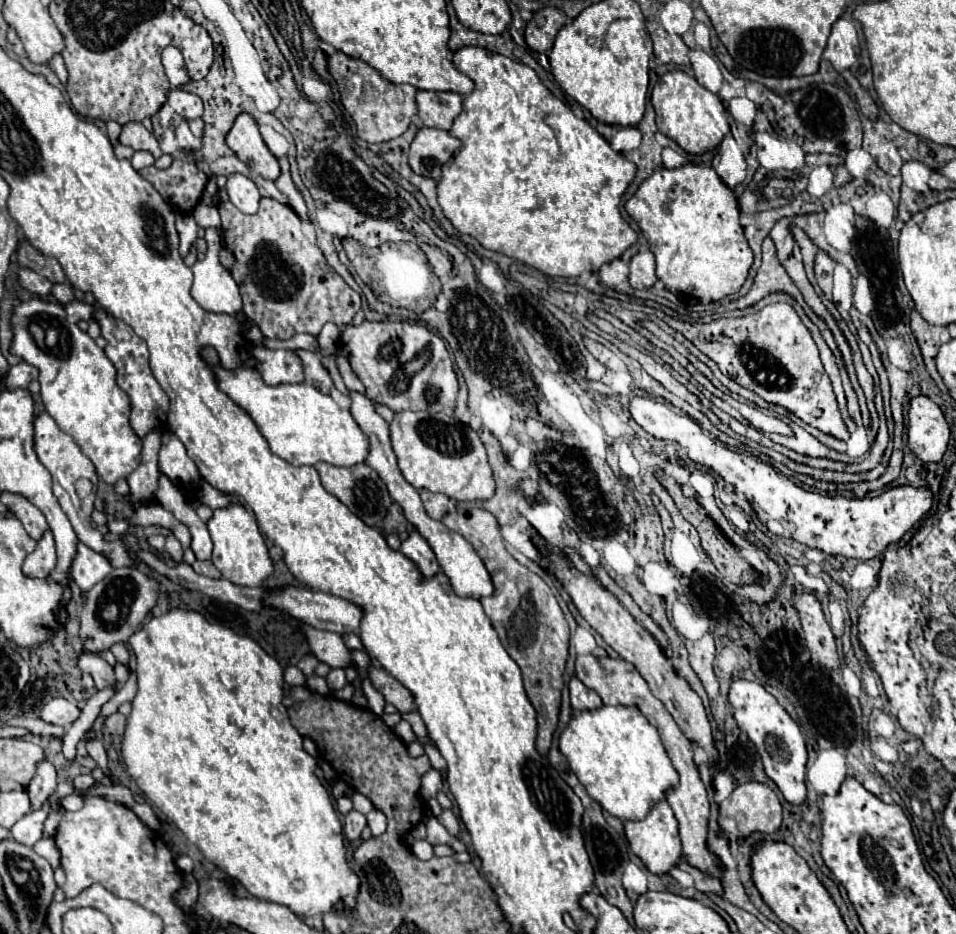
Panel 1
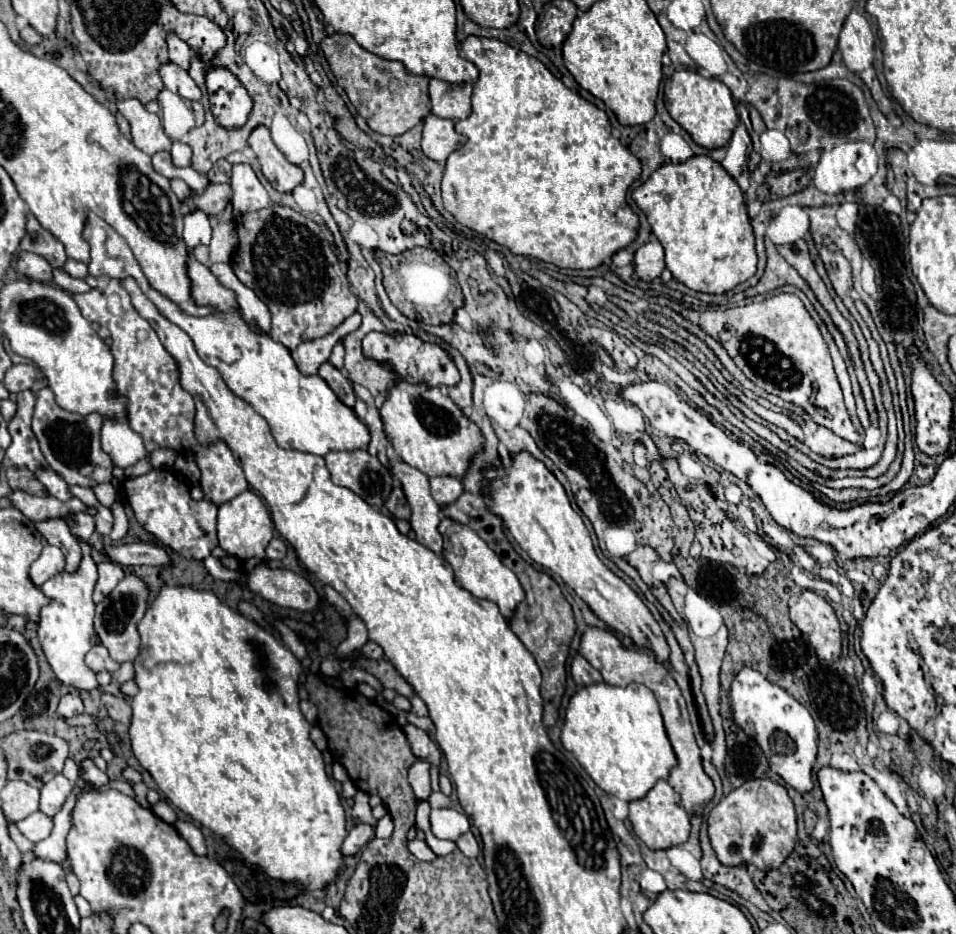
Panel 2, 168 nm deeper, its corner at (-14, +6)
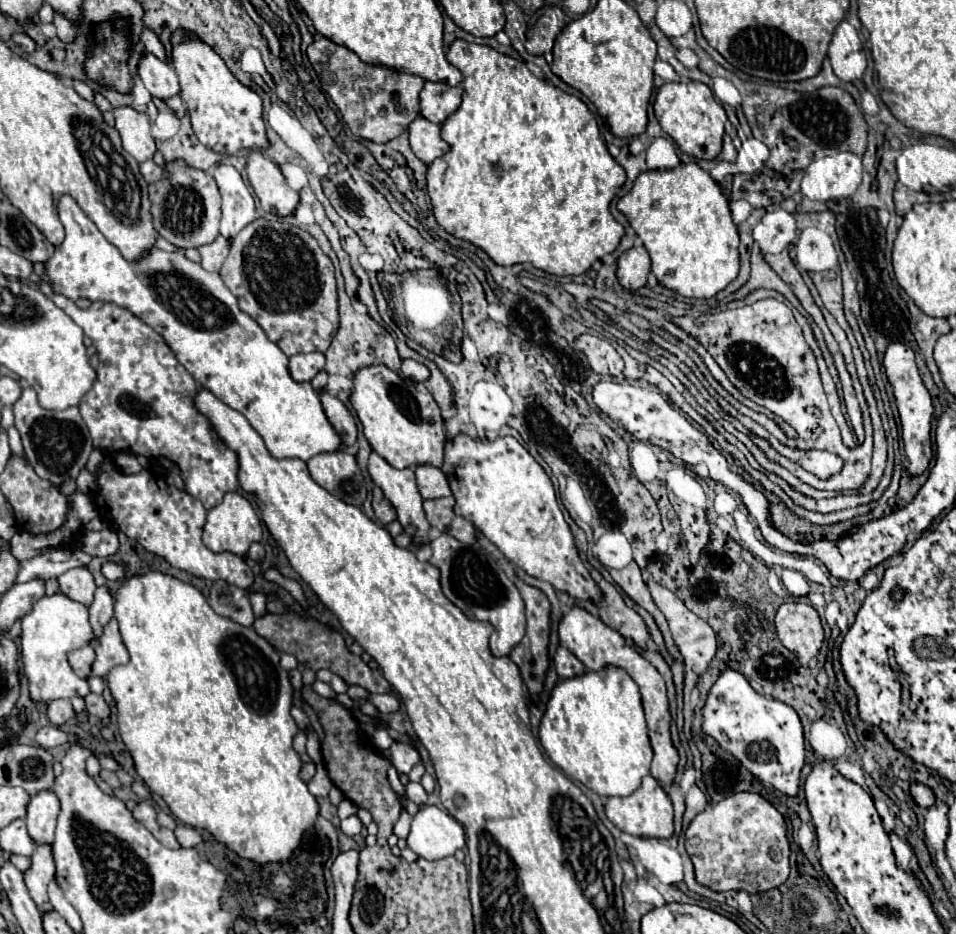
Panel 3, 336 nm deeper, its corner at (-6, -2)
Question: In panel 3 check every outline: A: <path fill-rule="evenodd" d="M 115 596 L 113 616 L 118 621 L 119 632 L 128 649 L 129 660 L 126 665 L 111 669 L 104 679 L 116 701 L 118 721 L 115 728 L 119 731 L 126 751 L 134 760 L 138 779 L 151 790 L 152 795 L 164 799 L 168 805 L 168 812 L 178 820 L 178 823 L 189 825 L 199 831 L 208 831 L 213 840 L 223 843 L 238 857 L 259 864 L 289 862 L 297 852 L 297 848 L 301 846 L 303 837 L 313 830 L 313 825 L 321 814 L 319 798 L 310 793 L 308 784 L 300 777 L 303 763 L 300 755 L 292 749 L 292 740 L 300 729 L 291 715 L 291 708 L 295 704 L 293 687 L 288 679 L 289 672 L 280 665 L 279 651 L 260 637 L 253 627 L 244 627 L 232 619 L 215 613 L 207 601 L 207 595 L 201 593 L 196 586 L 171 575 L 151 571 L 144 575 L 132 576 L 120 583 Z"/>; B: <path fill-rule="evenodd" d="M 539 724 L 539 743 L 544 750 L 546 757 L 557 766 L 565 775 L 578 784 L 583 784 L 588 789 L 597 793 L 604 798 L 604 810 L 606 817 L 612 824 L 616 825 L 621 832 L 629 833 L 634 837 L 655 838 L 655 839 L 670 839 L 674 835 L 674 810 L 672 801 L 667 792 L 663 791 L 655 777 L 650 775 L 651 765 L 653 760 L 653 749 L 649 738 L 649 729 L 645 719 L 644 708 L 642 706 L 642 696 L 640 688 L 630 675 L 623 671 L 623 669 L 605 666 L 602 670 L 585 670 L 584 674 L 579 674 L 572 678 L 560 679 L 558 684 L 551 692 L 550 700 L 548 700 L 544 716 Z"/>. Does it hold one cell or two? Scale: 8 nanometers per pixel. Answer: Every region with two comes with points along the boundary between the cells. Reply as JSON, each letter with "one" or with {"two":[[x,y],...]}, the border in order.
{"A":"one","B":{"two":[[649,774],[646,774],[641,779],[639,785],[627,796],[609,796],[605,799]]}}

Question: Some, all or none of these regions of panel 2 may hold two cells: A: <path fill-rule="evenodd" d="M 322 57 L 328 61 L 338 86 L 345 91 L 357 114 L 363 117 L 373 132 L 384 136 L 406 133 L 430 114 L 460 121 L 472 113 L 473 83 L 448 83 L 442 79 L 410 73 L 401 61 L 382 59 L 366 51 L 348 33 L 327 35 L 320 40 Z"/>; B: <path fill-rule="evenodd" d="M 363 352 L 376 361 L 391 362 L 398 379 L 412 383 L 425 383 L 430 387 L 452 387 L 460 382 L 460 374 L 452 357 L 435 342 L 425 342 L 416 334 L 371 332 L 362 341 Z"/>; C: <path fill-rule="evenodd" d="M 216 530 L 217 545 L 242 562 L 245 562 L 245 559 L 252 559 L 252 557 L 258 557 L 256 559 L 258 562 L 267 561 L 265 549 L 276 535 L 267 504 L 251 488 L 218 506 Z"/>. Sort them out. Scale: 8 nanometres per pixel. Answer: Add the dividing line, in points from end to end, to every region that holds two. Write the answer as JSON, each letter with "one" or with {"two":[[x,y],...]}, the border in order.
{"A":{"two":[[430,78],[428,81],[428,96],[431,113]]},"B":"one","C":"one"}

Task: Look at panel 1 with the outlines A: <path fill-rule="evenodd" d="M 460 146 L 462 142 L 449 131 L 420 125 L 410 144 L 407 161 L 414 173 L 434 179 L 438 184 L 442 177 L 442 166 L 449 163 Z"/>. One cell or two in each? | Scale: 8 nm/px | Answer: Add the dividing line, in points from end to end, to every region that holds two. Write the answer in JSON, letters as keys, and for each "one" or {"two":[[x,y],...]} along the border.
{"A":"one"}

